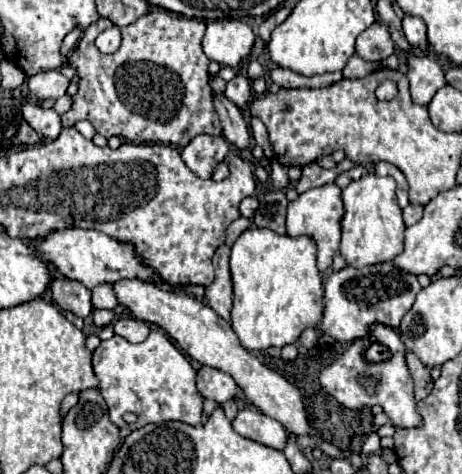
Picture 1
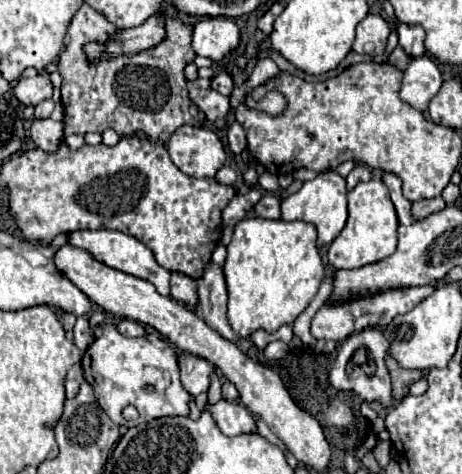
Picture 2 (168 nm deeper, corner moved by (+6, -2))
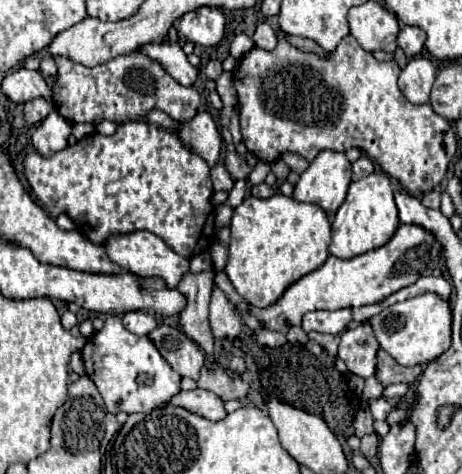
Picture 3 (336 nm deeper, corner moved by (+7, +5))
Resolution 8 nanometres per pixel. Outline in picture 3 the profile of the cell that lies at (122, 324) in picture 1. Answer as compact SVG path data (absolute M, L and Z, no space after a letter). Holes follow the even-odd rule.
M129 311L129 313L123 313L123 325L127 331L135 333L135 335L149 335L157 323L151 315L147 313L141 313L141 311Z

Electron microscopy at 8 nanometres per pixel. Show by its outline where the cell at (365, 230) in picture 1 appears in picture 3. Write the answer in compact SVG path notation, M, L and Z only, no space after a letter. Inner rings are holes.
M371 173L349 185L345 203L339 207L333 219L333 235L329 253L339 259L351 259L361 253L373 251L385 245L399 227L397 205L393 201L393 185L385 173Z

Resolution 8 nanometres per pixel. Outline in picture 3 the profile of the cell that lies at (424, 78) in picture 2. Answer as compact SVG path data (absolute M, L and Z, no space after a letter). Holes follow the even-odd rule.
M425 53L411 57L399 73L399 89L411 103L429 103L429 93L435 83L435 75L437 67Z

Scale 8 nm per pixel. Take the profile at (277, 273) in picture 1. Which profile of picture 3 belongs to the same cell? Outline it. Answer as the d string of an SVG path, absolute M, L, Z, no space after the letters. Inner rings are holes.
M281 193L269 197L269 199L257 199L247 197L239 207L233 211L231 219L231 243L229 243L229 259L225 273L229 281L233 283L235 291L251 305L265 309L281 299L285 289L305 277L307 273L317 271L327 255L329 255L329 241L331 241L331 225L327 219L327 213L311 203L297 203L291 197L285 197Z

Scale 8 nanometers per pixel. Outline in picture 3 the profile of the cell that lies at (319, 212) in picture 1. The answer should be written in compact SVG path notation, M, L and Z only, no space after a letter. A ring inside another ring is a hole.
M321 151L299 177L293 199L313 203L333 215L347 197L351 183L351 163L343 153Z

